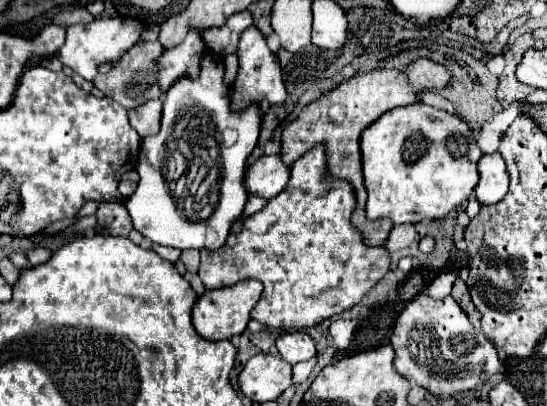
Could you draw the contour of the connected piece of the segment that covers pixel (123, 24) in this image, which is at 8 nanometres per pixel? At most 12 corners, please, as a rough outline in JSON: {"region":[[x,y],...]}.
{"region":[[134,18],[74,24],[58,60],[86,80],[142,34]]}

